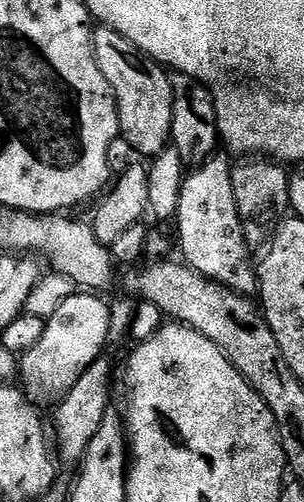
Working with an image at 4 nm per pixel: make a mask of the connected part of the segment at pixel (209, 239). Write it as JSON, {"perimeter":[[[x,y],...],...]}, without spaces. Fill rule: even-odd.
{"perimeter":[[[214,156],[186,173],[181,184],[176,222],[177,238],[181,241],[180,257],[184,265],[190,266],[210,282],[217,282],[239,294],[249,296],[258,289],[255,266],[249,263],[249,252],[245,248],[247,232],[237,211],[231,162]]]}

